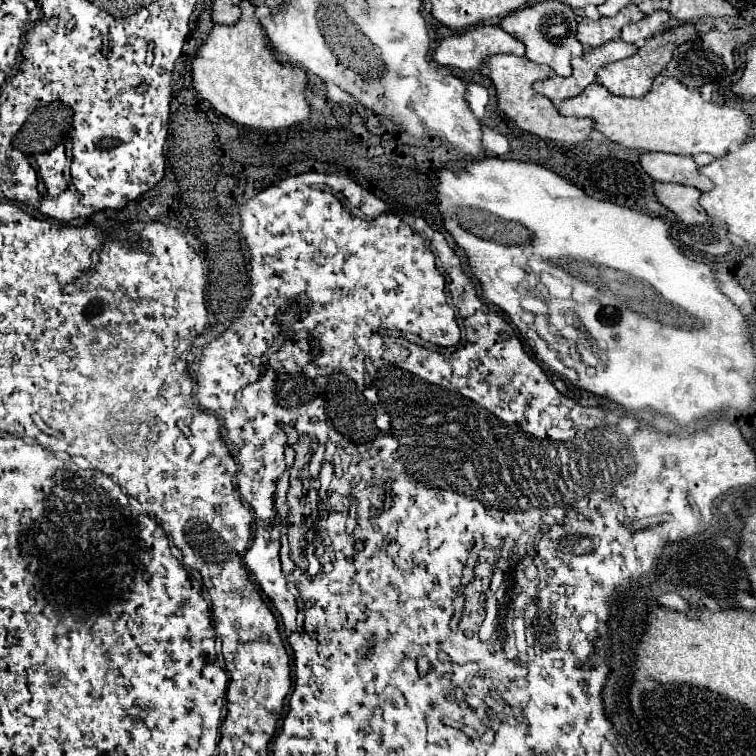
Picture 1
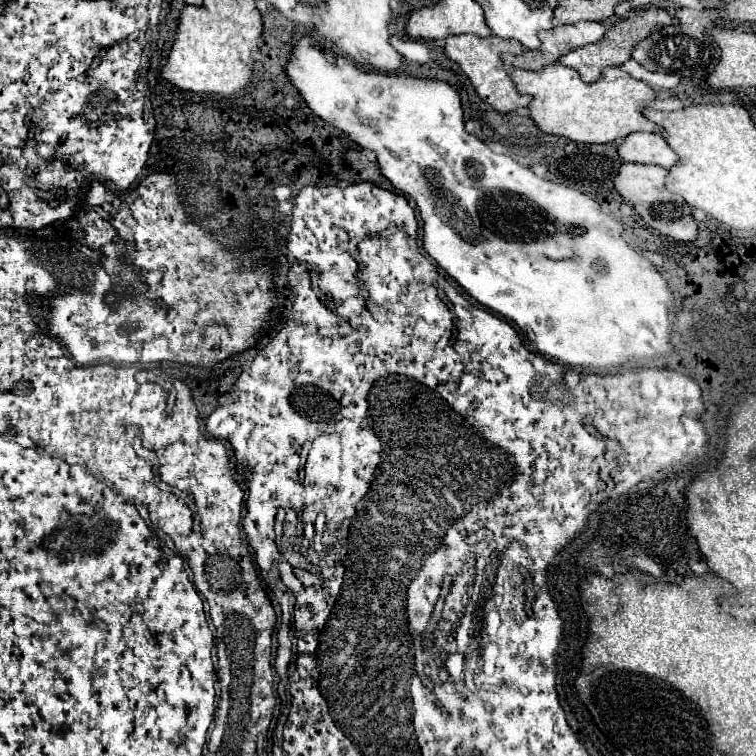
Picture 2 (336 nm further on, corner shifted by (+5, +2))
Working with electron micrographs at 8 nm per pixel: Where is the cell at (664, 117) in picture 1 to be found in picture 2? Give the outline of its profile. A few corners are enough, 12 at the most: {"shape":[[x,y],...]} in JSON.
{"shape":[[555,63],[511,69],[531,119],[579,143],[663,133],[655,91],[623,69],[597,83]]}

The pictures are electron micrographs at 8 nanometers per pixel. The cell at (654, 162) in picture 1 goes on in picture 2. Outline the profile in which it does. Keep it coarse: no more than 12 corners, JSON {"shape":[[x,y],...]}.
{"shape":[[633,133],[619,145],[625,163],[665,169],[679,157],[657,133]]}

